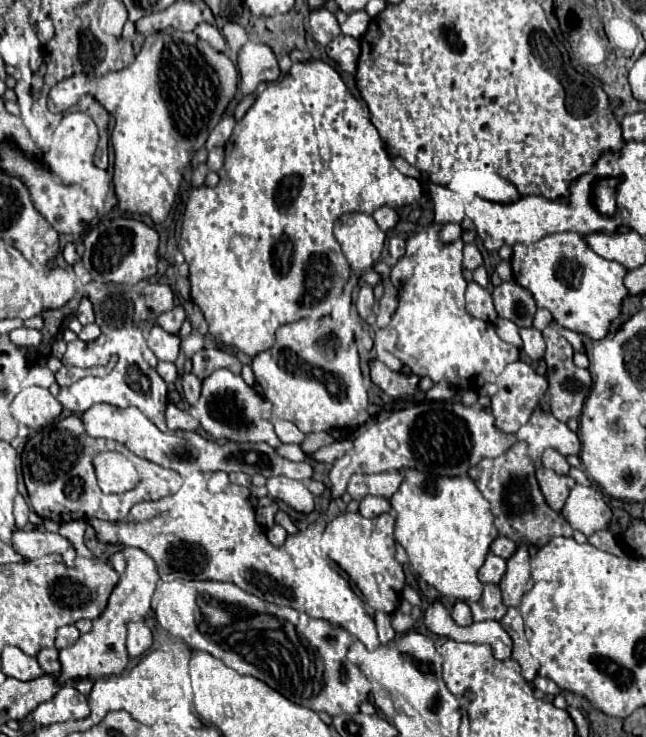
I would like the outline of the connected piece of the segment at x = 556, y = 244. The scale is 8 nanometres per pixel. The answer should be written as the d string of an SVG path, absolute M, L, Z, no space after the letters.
M579 233L547 235L531 245L515 245L511 267L515 281L533 293L537 307L549 309L561 327L591 339L607 335L611 319L627 295L623 285L627 269L591 251Z

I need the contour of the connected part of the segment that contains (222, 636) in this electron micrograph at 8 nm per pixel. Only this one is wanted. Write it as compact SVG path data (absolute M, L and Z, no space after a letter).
M177 579L177 581L173 581L173 583L161 581L161 585L163 585L163 593L161 593L159 601L157 601L155 617L157 617L159 625L161 625L165 631L169 631L169 633L175 635L175 637L181 637L191 649L207 651L207 653L211 653L213 657L221 659L227 667L235 669L237 673L241 673L241 675L253 675L253 677L265 681L269 687L273 687L275 691L279 691L279 693L285 695L287 699L291 699L293 703L303 705L303 707L309 707L309 709L313 709L313 711L317 711L317 713L319 713L319 711L325 711L325 713L329 713L331 717L335 717L335 715L339 715L339 713L357 713L357 711L359 711L359 705L361 705L363 701L369 699L371 683L365 679L365 675L363 675L351 661L347 661L347 649L349 649L349 645L353 643L353 637L351 637L345 629L335 627L335 625L331 625L331 623L327 623L327 621L323 621L323 619L307 617L307 615L295 611L293 607L281 607L281 605L263 601L263 599L259 599L259 597L255 597L255 595L245 593L243 589L239 589L239 587L233 585L233 583L219 583L219 581L183 581L183 579Z

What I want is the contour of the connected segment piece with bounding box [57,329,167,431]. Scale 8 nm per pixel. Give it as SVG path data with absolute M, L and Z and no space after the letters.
M111 329L101 333L95 341L85 343L75 339L67 345L63 355L65 365L75 365L81 369L95 365L109 365L111 371L107 377L83 377L69 387L61 387L57 401L71 413L85 413L95 403L109 403L117 407L137 407L141 409L161 431L167 431L165 425L165 407L167 407L167 385L161 375L143 359L141 355L143 335L139 329Z

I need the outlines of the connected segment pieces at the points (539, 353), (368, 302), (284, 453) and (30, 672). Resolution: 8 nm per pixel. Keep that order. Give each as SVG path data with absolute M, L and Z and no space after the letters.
M535 327L529 329L521 329L521 339L523 339L523 349L525 353L533 359L539 361L545 355L545 341L541 337L541 331L537 331Z
M363 285L361 291L359 291L359 297L357 297L357 303L355 303L355 307L357 307L357 311L359 311L359 315L361 315L363 319L367 319L367 317L371 315L373 303L375 303L375 299L373 299L373 289L371 289L369 285Z
M281 445L277 449L277 453L289 461L307 461L307 455L303 453L303 449L299 445Z
M5 647L1 653L1 671L7 677L15 677L19 681L29 681L33 677L39 677L43 671L35 657L25 655L17 647Z

